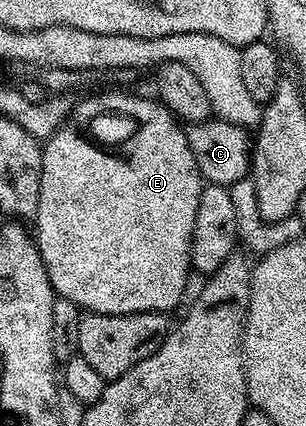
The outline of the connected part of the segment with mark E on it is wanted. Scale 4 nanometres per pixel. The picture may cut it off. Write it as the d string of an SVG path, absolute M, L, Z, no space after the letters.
M104 90L101 96L88 96L77 103L72 115L62 127L42 147L42 182L38 194L38 210L34 217L34 239L42 254L42 262L48 271L52 291L57 296L70 298L82 310L102 314L134 314L135 312L171 313L171 308L184 296L188 284L188 272L192 263L192 235L194 234L194 214L198 214L198 198L202 187L202 177L194 162L194 154L188 145L188 135L159 99L147 100L144 96L131 96L128 90Z

